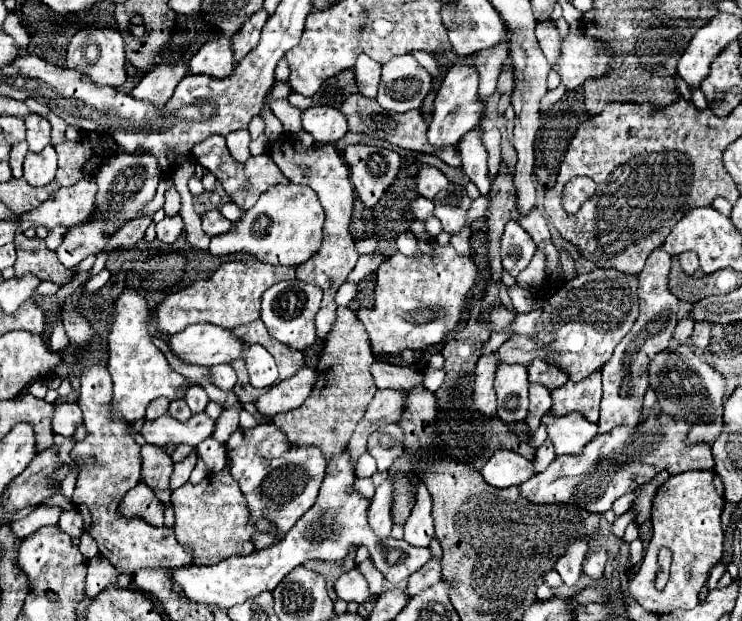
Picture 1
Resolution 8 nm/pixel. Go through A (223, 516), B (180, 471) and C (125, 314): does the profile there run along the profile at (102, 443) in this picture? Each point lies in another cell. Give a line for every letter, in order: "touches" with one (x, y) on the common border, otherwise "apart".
A: touches (183, 545)
B: apart
C: touches (111, 397)

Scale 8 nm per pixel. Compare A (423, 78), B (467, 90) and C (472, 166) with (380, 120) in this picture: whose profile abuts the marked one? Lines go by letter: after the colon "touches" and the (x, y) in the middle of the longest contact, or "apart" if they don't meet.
A: touches (394, 110)
B: touches (434, 145)
C: touches (459, 155)

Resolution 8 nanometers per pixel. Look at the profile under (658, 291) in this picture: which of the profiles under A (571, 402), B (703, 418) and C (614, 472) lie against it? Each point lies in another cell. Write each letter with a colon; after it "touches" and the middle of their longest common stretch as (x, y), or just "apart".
A: touches (600, 398)
B: touches (649, 365)
C: touches (620, 427)

